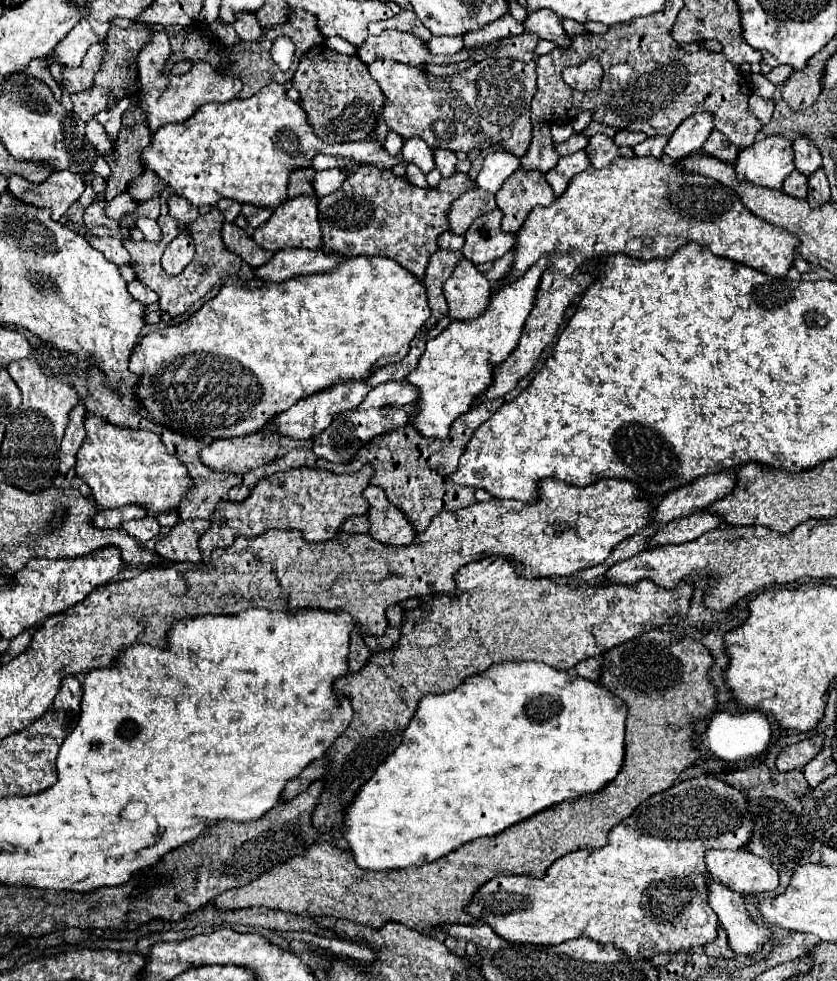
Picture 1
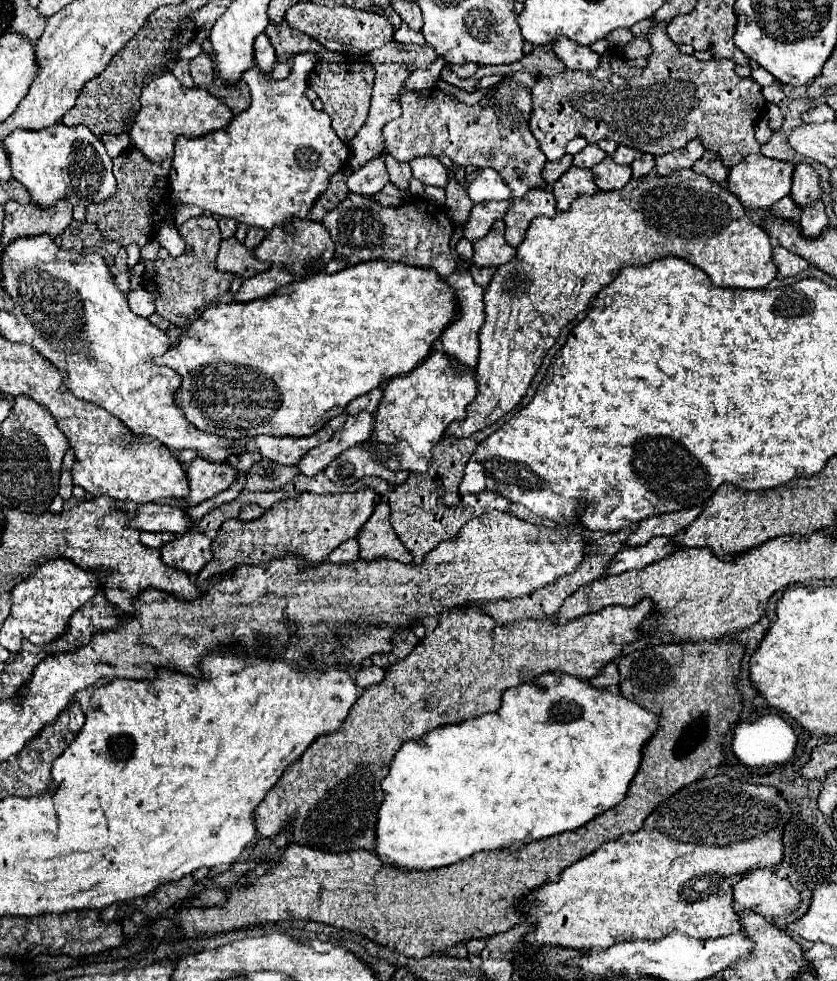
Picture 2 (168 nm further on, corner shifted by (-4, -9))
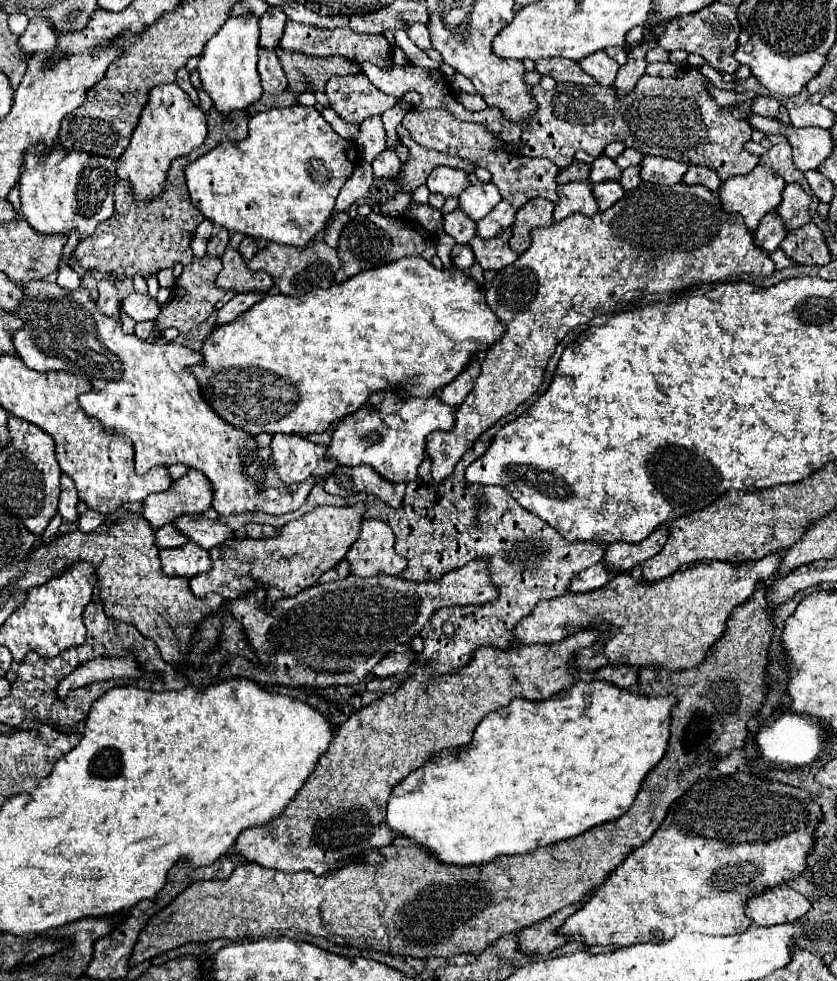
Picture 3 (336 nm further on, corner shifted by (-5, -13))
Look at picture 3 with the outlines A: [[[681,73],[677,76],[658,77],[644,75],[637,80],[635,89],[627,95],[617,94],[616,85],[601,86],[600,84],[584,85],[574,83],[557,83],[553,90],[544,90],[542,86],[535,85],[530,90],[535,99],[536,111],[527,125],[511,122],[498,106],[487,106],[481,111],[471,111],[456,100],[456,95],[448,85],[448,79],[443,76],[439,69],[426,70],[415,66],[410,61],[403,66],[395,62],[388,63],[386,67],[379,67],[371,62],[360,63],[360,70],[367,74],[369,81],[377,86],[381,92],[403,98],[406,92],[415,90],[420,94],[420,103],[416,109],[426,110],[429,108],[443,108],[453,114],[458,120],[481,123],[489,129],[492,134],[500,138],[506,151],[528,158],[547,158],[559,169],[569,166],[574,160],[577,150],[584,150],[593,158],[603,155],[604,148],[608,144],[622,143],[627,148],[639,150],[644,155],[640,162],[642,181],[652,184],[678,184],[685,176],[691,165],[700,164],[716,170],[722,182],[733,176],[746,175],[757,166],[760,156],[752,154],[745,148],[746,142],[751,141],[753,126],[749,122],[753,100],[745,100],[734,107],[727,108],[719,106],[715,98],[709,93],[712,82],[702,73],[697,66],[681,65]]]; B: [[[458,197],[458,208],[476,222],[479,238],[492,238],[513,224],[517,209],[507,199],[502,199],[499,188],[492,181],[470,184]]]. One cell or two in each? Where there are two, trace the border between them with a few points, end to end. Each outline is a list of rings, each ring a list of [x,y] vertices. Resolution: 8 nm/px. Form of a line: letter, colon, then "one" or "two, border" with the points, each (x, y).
A: two, border (644, 156), (647, 154), (659, 155), (688, 161), (691, 164)
B: two, border (501, 198), (489, 211), (476, 223)

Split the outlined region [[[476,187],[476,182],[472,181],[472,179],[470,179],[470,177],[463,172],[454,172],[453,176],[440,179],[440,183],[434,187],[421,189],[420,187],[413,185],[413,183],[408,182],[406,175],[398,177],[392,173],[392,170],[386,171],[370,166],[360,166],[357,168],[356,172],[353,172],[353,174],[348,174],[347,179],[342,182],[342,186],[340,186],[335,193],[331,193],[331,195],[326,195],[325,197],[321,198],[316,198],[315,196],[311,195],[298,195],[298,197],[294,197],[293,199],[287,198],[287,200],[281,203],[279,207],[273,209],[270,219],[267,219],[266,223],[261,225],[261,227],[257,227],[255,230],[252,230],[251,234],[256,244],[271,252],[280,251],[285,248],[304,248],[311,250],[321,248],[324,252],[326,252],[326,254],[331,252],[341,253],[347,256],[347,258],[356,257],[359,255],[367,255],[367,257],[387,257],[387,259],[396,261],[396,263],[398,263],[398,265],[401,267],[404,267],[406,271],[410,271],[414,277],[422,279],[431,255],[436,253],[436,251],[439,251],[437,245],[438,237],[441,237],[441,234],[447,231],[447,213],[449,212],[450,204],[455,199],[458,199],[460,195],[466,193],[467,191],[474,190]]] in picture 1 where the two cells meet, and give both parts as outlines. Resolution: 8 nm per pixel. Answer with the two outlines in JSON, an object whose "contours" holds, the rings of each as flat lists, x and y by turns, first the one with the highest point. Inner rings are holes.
{"contours":[[[360,166,335,193,318,198,319,225,322,232,322,248,326,254,334,252,349,257,387,257,410,271,414,277,422,279,433,253,438,250,437,239,447,231,447,213,452,201,467,191,474,190,476,182,463,172,440,179,434,187,421,189,407,181,407,176,398,177,392,170,379,170,375,167]],[[298,195,293,199,287,198,279,207,273,209,272,216,267,219,264,225,252,230,254,242,267,251,276,252,285,248,304,248,320,249,322,248,322,232,319,225,318,198,311,195]]]}

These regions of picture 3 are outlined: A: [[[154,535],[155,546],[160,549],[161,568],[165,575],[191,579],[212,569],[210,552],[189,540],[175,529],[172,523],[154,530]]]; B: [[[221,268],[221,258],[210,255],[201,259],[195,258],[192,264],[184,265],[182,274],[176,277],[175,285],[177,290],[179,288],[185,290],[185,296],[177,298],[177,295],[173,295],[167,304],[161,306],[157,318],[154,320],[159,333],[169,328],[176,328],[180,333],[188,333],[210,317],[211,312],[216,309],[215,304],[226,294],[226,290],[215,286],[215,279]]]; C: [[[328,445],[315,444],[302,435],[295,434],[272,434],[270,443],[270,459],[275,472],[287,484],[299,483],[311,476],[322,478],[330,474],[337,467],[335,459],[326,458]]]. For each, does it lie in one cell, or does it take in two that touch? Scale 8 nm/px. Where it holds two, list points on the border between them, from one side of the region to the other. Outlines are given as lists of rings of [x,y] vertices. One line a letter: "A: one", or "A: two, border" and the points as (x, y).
A: two, border (189, 540), (177, 547), (160, 549)
B: one
C: one

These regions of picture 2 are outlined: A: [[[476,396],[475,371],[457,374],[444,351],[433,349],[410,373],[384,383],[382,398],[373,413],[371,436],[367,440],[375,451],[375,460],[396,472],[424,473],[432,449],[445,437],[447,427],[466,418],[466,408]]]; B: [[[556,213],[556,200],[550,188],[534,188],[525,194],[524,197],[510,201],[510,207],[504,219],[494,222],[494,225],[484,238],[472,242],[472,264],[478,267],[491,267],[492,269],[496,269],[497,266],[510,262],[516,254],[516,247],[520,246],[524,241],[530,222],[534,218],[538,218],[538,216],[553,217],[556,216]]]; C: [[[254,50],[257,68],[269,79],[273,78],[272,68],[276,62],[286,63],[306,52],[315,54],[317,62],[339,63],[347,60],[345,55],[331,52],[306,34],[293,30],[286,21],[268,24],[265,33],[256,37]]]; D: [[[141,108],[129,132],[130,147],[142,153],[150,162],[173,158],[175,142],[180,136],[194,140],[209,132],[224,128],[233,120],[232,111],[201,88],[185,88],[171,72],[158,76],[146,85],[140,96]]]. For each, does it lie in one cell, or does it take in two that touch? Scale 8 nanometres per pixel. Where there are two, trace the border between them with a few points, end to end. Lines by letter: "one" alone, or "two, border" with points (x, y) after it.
A: one
B: two, border (503, 220), (504, 238), (515, 248)
C: two, border (265, 32), (273, 47), (277, 61)
D: one

